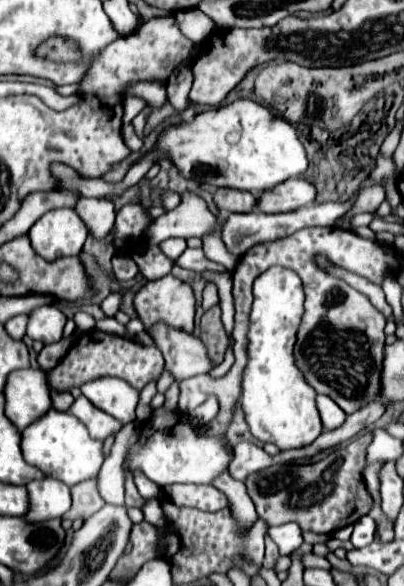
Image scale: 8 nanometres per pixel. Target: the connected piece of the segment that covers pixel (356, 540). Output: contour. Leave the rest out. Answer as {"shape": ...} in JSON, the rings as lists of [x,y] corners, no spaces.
{"shape":[[[365,517],[365,519],[359,519],[355,523],[355,531],[351,535],[351,543],[353,547],[367,547],[371,541],[373,541],[373,533],[375,533],[375,521],[371,517]]]}

